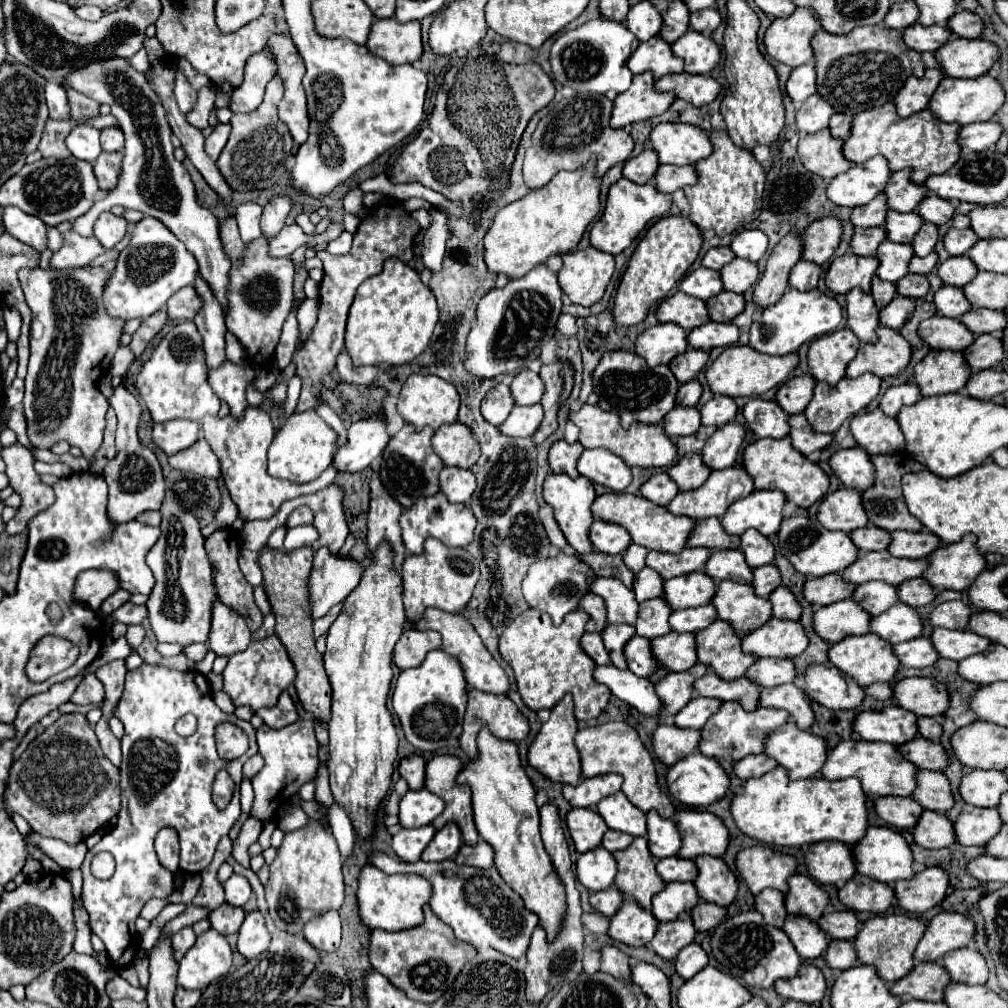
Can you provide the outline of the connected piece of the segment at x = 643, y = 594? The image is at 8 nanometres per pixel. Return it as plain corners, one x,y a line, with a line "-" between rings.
644,567
634,581
634,595
638,601
648,601
654,597
664,595
664,579
658,575
658,571

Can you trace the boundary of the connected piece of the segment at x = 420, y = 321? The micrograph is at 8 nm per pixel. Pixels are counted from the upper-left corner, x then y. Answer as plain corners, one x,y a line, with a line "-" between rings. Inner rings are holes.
386,259
382,273
376,277
366,279
356,293
356,299
350,307
348,315
348,325
346,325
346,353
350,355
354,365
402,365
410,363
414,357
418,357
430,343
430,335
436,327
438,321
438,309
436,309
436,299
432,291
420,281
420,275
410,269
406,263
398,259

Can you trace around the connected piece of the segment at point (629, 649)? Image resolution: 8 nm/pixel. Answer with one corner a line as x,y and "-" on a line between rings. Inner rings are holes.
634,635
634,639
630,639
624,647
624,655
628,661
628,667
632,673
636,673
638,677
650,677
654,675
660,667
660,663
654,659
654,655
650,653
650,639

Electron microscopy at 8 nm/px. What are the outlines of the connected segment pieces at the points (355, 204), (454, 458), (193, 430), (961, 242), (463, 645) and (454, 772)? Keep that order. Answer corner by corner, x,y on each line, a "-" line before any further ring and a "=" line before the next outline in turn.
354,187
354,189
346,195
346,199
344,199
344,211
356,215
356,213
362,209
362,197
364,197
364,191
358,189
358,187
=
450,423
440,427
432,437
432,447
444,465
470,469
480,457
480,445
472,431
462,423
=
166,421
152,429
152,441
166,455
174,455
200,439
200,425
194,421
=
952,227
942,241
950,255
966,255
966,251
970,251
970,247
974,247
974,243
978,243
978,237
974,235
974,231
970,231
970,227
966,227
966,229
=
426,609
424,617
416,623
418,631
426,631
426,629
434,629
442,635
442,649
454,657
460,659
466,681
472,689
484,691
484,693
492,693
492,695
508,695
510,689
510,681
506,671
496,663
496,659
488,653
488,649
484,647
480,635
474,631
474,627
470,625
468,619
464,619
460,613
446,613
442,609
=
436,755
426,763
426,789
440,795
446,803
446,809
438,819
434,819
434,827
440,829
448,821
454,821
466,845
478,843
478,831
472,815
470,787
458,785
456,777
462,771
464,761
454,755

